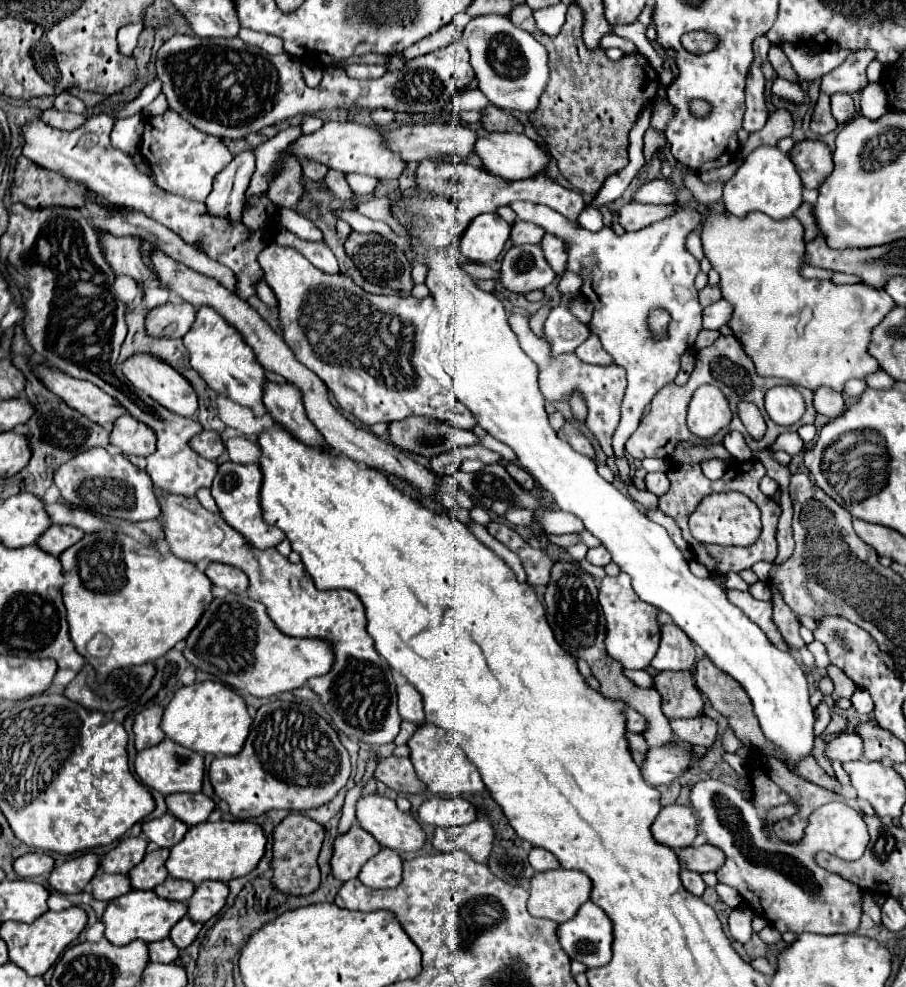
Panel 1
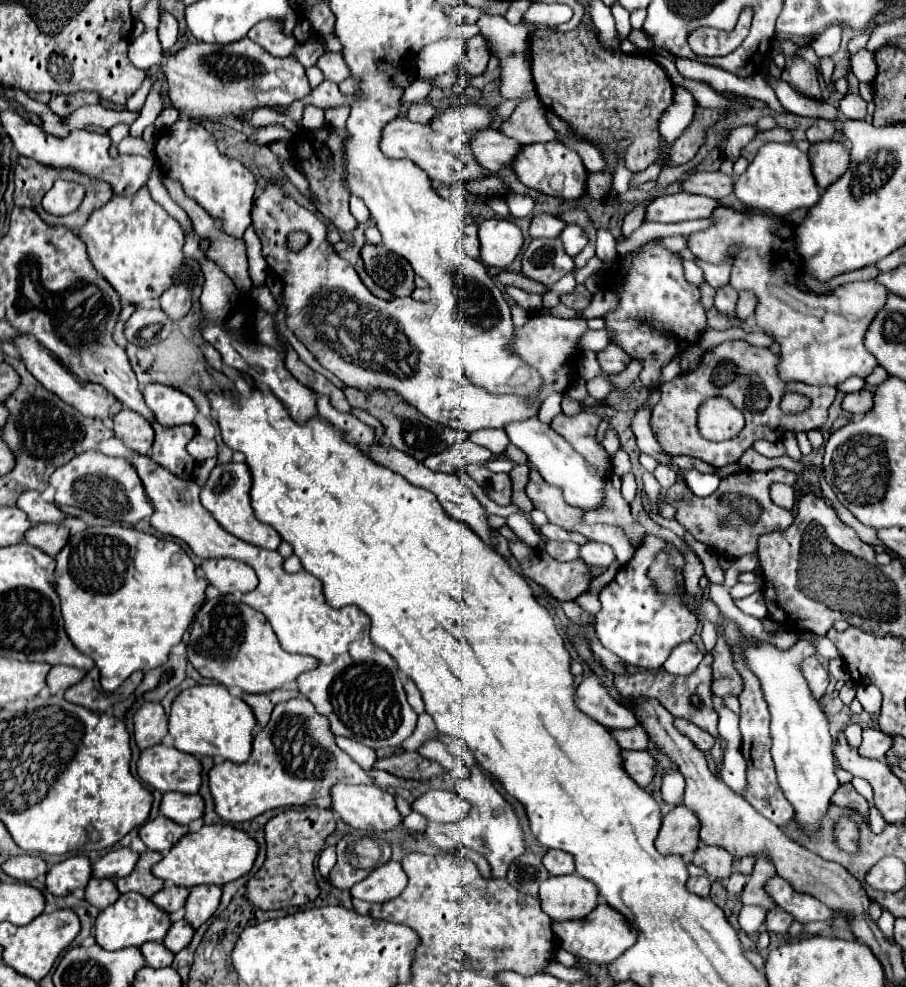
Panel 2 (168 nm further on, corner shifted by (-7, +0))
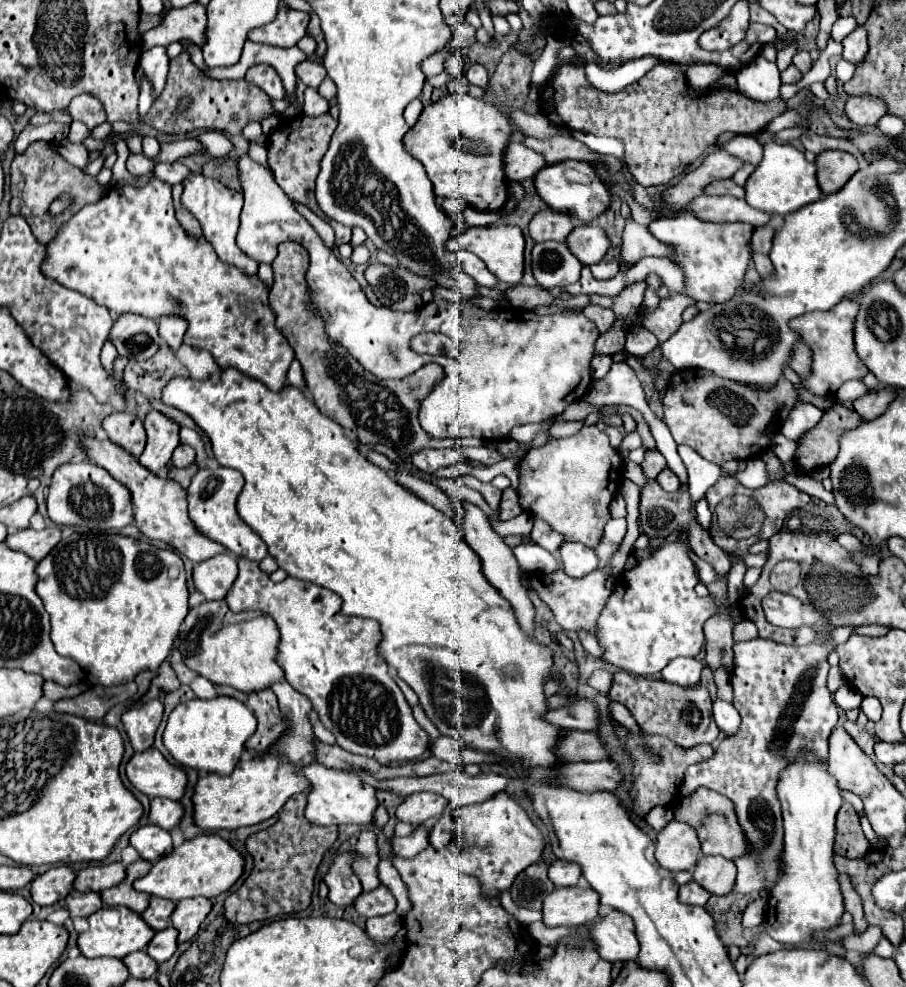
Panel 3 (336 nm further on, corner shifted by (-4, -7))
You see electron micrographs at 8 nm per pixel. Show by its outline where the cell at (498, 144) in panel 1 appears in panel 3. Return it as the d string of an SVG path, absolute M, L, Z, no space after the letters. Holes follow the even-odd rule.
M563 160L561 164L547 164L541 172L537 172L533 182L535 182L537 194L543 198L543 202L549 208L553 208L555 212L565 212L567 216L581 222L593 220L609 206L611 190L599 180L599 176L589 164L577 164L577 160Z

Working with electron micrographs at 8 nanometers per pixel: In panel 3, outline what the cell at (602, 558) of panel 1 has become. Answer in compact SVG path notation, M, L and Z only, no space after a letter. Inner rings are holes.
M565 542L559 548L559 554L561 554L563 570L573 578L585 576L585 574L599 568L597 552L593 548L587 548L587 546L579 544L579 542Z

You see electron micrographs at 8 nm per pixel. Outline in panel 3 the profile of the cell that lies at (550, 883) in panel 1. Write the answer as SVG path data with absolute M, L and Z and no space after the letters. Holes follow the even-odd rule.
M589 886L555 888L543 904L547 926L581 926L597 918L599 894Z

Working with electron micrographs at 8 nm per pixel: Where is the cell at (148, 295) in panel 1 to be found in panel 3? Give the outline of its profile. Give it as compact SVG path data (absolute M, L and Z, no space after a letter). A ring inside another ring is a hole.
M107 340L105 344L103 344L103 352L101 352L101 362L103 362L103 366L109 370L109 372L113 372L113 360L115 360L115 356L117 356L117 350L113 348L113 342L111 340Z

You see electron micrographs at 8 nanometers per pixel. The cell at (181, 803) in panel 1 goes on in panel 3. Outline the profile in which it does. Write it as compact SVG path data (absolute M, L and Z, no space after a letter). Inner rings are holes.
M153 798L151 800L151 822L161 826L163 830L173 830L181 818L183 818L185 810L183 810L183 804L181 802L175 802L175 800L167 800L167 798Z

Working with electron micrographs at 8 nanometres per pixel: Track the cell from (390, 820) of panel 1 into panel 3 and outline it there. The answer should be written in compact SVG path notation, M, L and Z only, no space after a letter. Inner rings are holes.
M311 764L303 768L303 774L311 782L311 792L307 794L307 808L305 808L305 816L309 822L319 824L319 826L357 824L363 828L373 824L373 816L375 816L379 802L371 786L363 784L357 776L353 776L347 770L325 768L323 764Z

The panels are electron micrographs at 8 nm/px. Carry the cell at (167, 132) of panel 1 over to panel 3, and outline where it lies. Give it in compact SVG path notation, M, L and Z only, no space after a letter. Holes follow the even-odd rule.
M189 172L185 178L183 178L183 194L181 194L181 204L201 222L201 228L203 228L203 236L205 240L209 240L209 244L213 244L213 250L217 252L217 256L227 262L227 264L233 264L237 268L241 268L241 272L253 272L257 274L257 268L259 264L245 256L241 252L241 248L237 248L237 230L239 230L239 214L241 214L241 208L243 208L243 196L239 190L233 190L213 178L207 178L207 176L197 176L195 172Z

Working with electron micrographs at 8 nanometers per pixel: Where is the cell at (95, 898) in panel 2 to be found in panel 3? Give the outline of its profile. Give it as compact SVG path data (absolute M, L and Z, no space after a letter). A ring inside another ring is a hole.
M73 890L67 896L67 908L71 912L71 918L75 918L75 916L87 918L93 912L103 908L103 900L101 900L101 894L97 894L97 892L77 892L77 890Z

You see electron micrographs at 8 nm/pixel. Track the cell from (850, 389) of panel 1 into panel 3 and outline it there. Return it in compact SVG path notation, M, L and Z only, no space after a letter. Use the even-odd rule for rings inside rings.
M849 380L845 382L839 390L837 390L837 400L845 402L845 400L857 400L859 396L863 396L867 392L867 386L861 380Z

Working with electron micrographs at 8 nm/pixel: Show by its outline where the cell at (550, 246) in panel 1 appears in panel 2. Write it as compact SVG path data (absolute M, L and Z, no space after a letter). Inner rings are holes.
M566 225L560 239L564 241L564 249L570 257L576 257L588 245L588 235L578 225Z

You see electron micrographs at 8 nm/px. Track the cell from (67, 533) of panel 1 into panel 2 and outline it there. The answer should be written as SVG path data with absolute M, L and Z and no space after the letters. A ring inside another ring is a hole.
M40 523L40 525L32 525L26 533L24 533L24 541L42 549L48 555L56 555L68 541L70 531L66 525L62 523Z

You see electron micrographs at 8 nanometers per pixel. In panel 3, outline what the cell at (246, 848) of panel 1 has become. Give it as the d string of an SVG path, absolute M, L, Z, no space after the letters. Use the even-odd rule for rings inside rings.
M201 834L173 848L171 854L155 862L149 874L139 878L133 886L135 890L149 892L153 896L161 896L173 902L179 902L183 898L193 898L193 896L215 898L221 892L227 892L239 880L243 868L245 868L245 858L235 846L231 846L227 840L215 834Z

